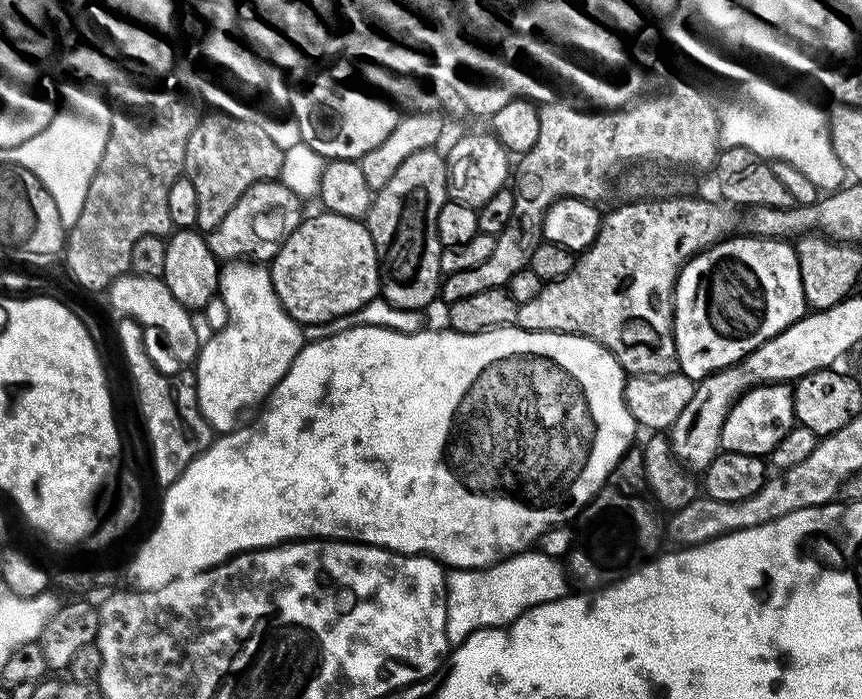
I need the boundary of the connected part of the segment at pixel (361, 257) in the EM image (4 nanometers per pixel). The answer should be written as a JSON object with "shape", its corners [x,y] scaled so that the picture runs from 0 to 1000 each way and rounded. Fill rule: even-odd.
{"shape":[[[377,300],[369,303],[368,309],[362,309],[358,315],[357,310],[349,313],[348,322],[336,336],[328,339],[327,348],[319,356],[320,368],[318,361],[316,378],[313,376],[320,425],[325,429],[326,439],[349,466],[390,461],[393,452],[407,454],[420,438],[441,423],[441,382],[426,319],[421,313],[408,313],[394,305]]]}

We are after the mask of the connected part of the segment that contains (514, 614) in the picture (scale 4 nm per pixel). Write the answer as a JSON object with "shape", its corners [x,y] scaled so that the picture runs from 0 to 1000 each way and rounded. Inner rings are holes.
{"shape":[[[609,787],[599,791],[597,795],[590,795],[588,801],[579,801],[577,807],[568,807],[564,813],[530,813],[519,820],[520,848],[517,850],[517,913],[521,923],[531,924],[536,918],[541,918],[541,913],[545,913],[545,907],[550,907],[560,898],[582,898],[601,886],[607,876],[614,876],[616,870],[622,870],[625,864],[637,864],[644,858],[650,858],[660,845],[661,824],[657,817],[655,808],[651,805],[646,797],[636,795],[632,790],[625,787]]]}

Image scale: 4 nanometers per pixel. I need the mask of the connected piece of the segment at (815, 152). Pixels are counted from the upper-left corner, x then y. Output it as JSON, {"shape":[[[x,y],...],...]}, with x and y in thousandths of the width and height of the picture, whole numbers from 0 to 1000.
{"shape":[[[872,112],[857,126],[855,143],[834,156],[833,173],[840,212],[864,212],[892,232],[915,235],[957,276],[969,275],[980,262],[981,247],[968,220],[958,160],[914,126]]]}

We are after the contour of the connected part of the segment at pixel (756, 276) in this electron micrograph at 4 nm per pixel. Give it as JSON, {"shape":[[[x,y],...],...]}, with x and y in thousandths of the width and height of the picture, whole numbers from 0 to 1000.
{"shape":[[[857,336],[841,340],[834,349],[807,362],[784,393],[784,413],[780,418],[780,482],[784,491],[784,518],[788,536],[809,546],[854,522],[935,446],[922,353],[907,343]]]}

